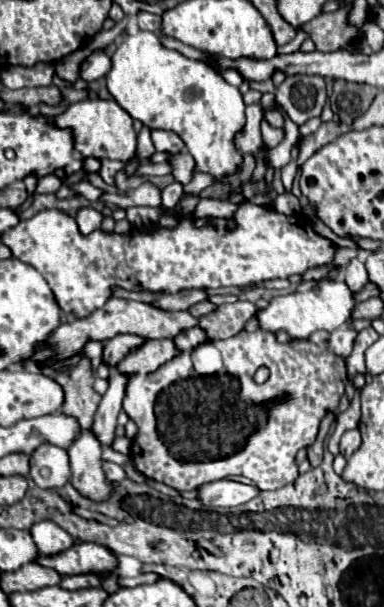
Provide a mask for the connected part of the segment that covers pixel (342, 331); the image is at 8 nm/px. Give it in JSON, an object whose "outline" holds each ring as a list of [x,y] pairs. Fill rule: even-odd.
{"outline":[[[343,326],[343,328],[337,328],[335,332],[331,332],[331,338],[329,338],[329,348],[347,358],[351,354],[351,348],[353,348],[353,340],[355,340],[355,330]]]}

